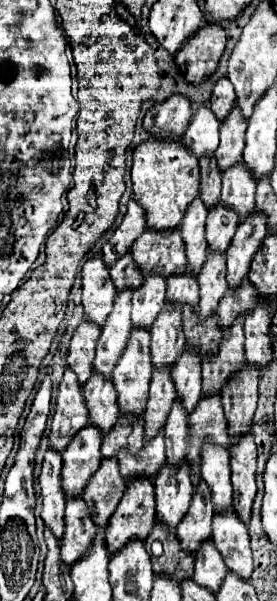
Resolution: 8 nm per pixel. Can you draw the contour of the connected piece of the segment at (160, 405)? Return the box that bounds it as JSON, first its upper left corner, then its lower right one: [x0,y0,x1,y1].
[144,370,174,440]

